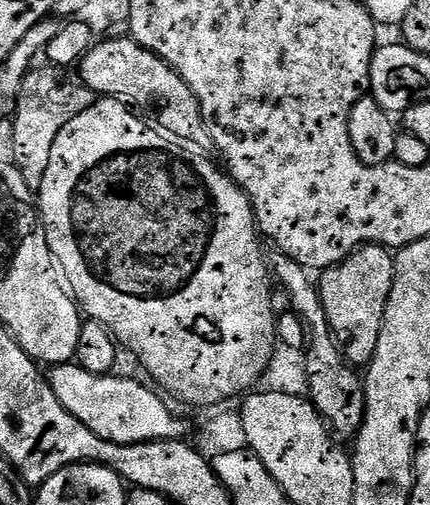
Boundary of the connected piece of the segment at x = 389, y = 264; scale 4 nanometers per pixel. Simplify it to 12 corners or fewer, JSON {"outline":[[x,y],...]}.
{"outline":[[359,246],[319,271],[320,303],[344,361],[378,348],[396,259]]}

